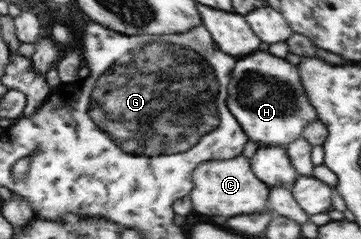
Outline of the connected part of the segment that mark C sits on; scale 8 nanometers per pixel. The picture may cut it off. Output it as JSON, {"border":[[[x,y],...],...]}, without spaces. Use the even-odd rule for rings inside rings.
{"border":[[[242,154],[236,158],[230,158],[230,160],[204,162],[195,171],[194,182],[198,182],[198,186],[194,186],[194,194],[192,194],[194,208],[206,216],[232,218],[238,214],[266,212],[270,207],[268,198],[272,187],[254,174],[250,159]]]}

